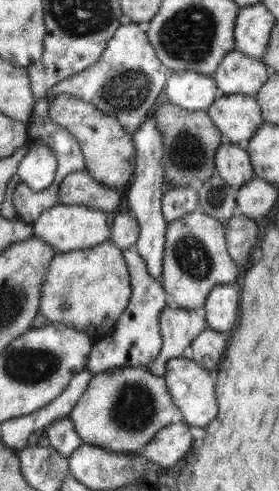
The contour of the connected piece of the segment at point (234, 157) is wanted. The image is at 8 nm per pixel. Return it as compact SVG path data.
M224 139L217 154L215 154L215 168L218 175L229 185L241 188L245 182L255 178L253 163L244 145L236 145Z

